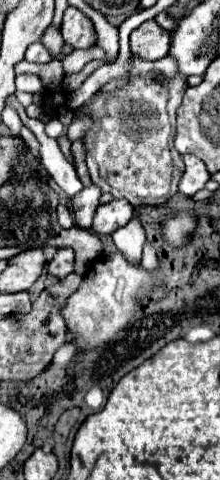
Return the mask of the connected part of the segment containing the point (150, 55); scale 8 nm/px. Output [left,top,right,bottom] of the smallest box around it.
[131,19,171,61]

